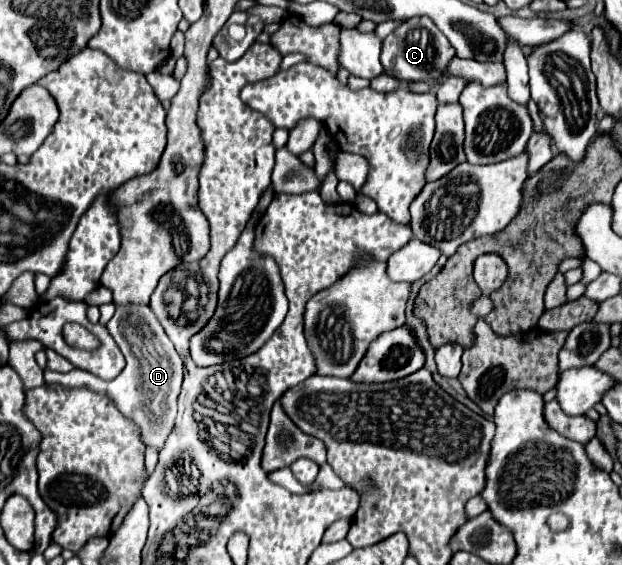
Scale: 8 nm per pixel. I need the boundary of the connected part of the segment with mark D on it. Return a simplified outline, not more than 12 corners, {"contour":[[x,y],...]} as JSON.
{"contour":[[116,305],[116,379],[46,368],[45,384],[108,395],[160,449],[182,359],[148,305]]}

